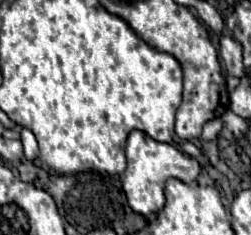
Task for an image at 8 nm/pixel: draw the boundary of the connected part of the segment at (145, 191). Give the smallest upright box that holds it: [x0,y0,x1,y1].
[123,131,201,215]

